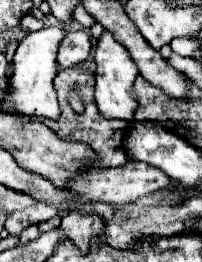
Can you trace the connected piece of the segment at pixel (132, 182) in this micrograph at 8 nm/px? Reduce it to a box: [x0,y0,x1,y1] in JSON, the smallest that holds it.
[67,160,173,204]

